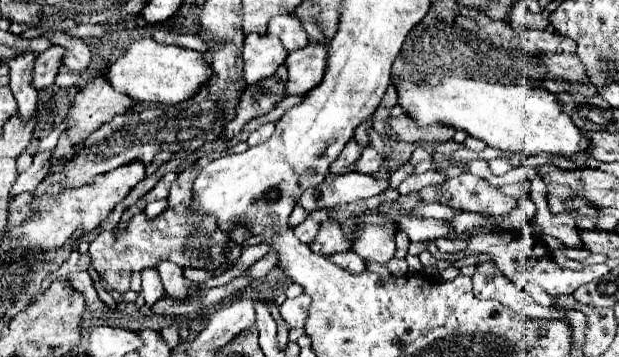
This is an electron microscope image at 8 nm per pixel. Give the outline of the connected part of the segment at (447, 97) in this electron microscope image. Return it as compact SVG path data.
M460 75L444 77L440 85L416 85L410 81L394 81L400 105L418 125L444 123L464 129L468 135L482 139L486 145L510 153L550 153L558 157L576 157L588 153L588 141L574 125L568 113L560 111L558 97L546 89L526 85L502 85L474 81Z

